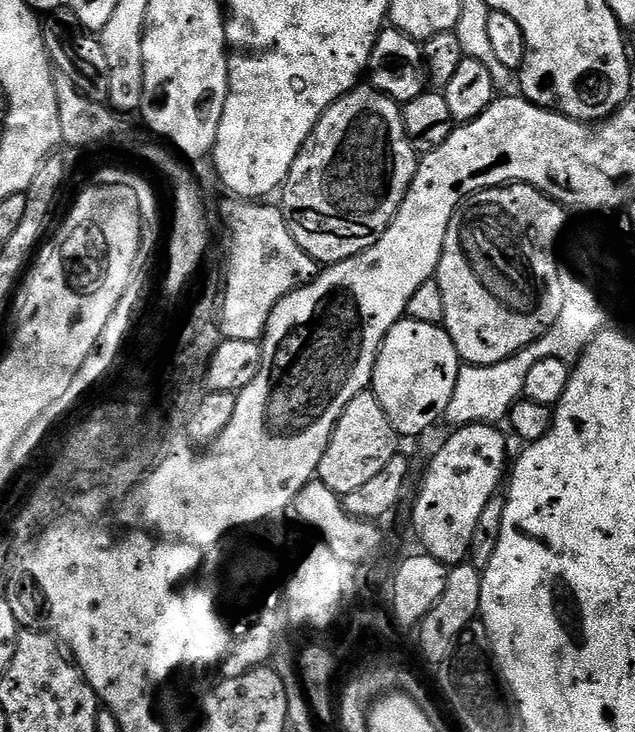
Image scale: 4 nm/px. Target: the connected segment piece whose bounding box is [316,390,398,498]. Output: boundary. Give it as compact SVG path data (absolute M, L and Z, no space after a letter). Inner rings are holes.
M371 390L360 392L350 398L346 410L342 410L342 418L338 418L334 426L328 449L318 466L316 476L342 498L350 494L350 490L362 486L370 478L386 470L386 462L398 455L396 443L396 431L392 429L390 418L386 418L386 410L382 410L378 398Z

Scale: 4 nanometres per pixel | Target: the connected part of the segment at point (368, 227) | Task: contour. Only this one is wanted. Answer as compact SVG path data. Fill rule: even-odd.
M357 86L353 88L351 92L347 92L344 96L341 96L339 100L335 100L335 102L320 115L319 122L306 138L306 142L302 146L302 150L298 154L294 166L290 170L288 179L285 180L282 185L282 193L284 192L282 211L285 218L288 220L288 228L294 234L298 246L302 246L302 250L306 250L306 254L310 254L317 262L324 266L337 264L346 258L357 256L359 252L366 251L370 246L374 246L374 242L378 242L378 238L382 238L382 234L386 234L386 230L390 226L394 214L398 214L398 206L402 206L402 198L406 198L406 194L410 190L410 182L416 173L417 163L418 153L416 149L413 148L410 138L406 134L402 108L396 101L388 96L383 96L383 94L377 92L376 89L371 86Z

